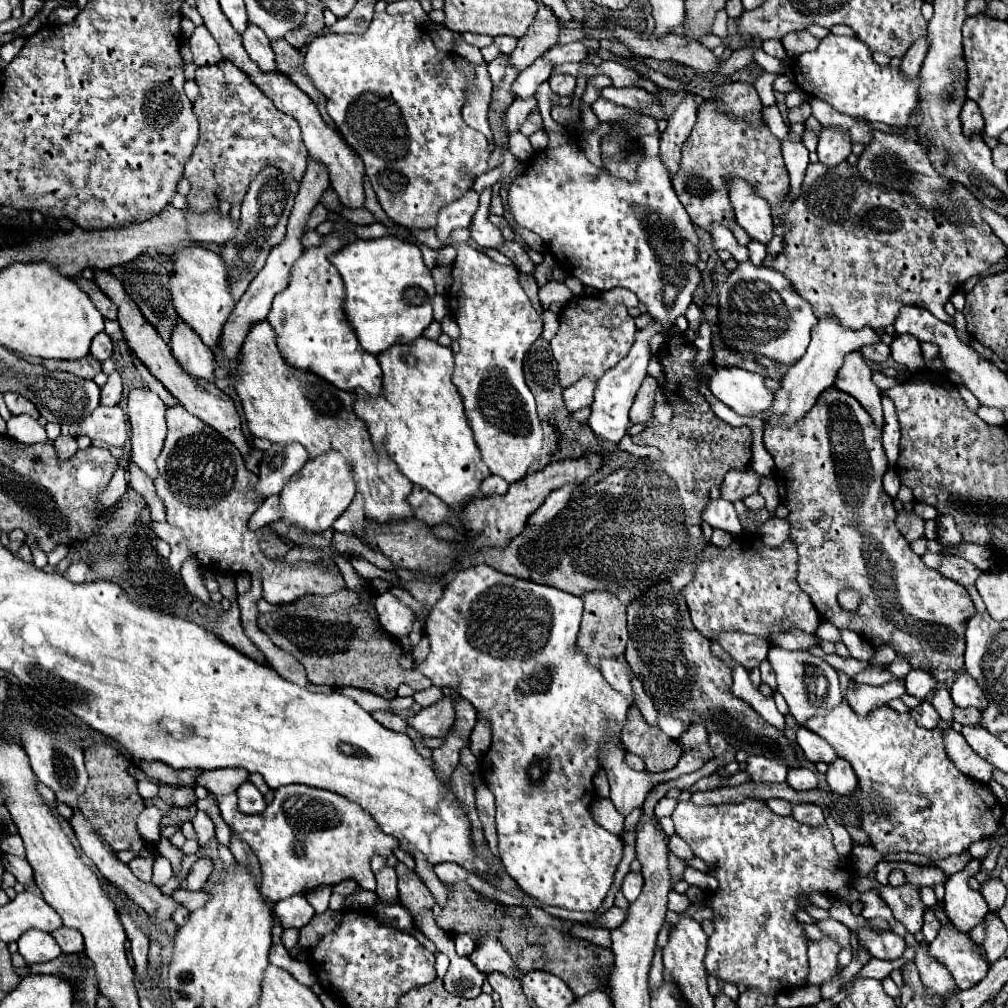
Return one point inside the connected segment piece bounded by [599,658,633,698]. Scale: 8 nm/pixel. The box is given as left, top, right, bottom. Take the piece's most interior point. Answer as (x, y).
(613, 672)

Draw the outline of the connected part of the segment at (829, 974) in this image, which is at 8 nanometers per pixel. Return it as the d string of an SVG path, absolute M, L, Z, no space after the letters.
M823 934L819 942L809 940L809 974L801 986L821 986L823 982L831 982L833 978L837 978L841 972L837 960L839 952L839 944L827 934Z

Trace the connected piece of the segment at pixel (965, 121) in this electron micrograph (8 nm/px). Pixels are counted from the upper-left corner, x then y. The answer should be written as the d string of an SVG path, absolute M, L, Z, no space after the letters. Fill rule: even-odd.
M969 98L961 110L961 124L963 124L963 134L967 138L971 138L973 134L981 134L985 128L985 120L983 120L979 106Z

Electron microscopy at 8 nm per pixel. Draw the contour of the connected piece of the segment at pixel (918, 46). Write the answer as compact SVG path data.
M921 36L921 38L917 38L917 42L913 42L913 46L911 46L911 48L907 50L907 54L903 56L901 70L903 70L909 78L913 78L913 76L919 74L921 64L923 64L923 60L925 60L925 56L927 56L927 50L929 50L929 40L927 40L927 36Z

